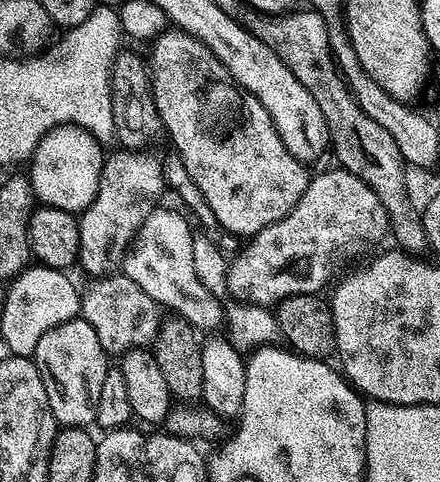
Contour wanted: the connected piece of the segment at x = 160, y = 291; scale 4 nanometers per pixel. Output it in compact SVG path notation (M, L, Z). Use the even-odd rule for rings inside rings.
M157 208L141 224L135 238L123 255L121 272L145 296L149 296L160 307L177 312L178 317L188 320L195 328L201 328L207 322L207 314L220 313L220 303L201 284L195 271L193 260L193 240L196 235L191 226L175 210Z

